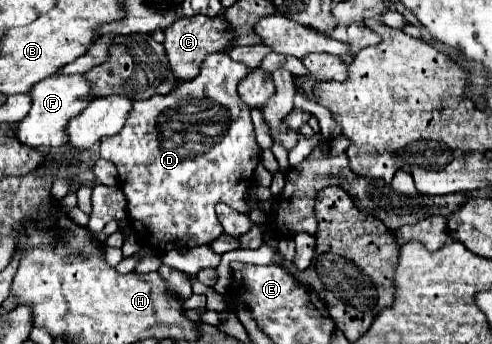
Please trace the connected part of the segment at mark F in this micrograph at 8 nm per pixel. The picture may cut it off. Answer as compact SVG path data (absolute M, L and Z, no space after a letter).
M52 75L40 83L36 83L30 91L32 95L32 109L26 119L18 123L18 139L34 149L48 149L48 147L62 147L68 143L66 139L66 123L80 115L94 95L90 95L90 81L84 75Z

